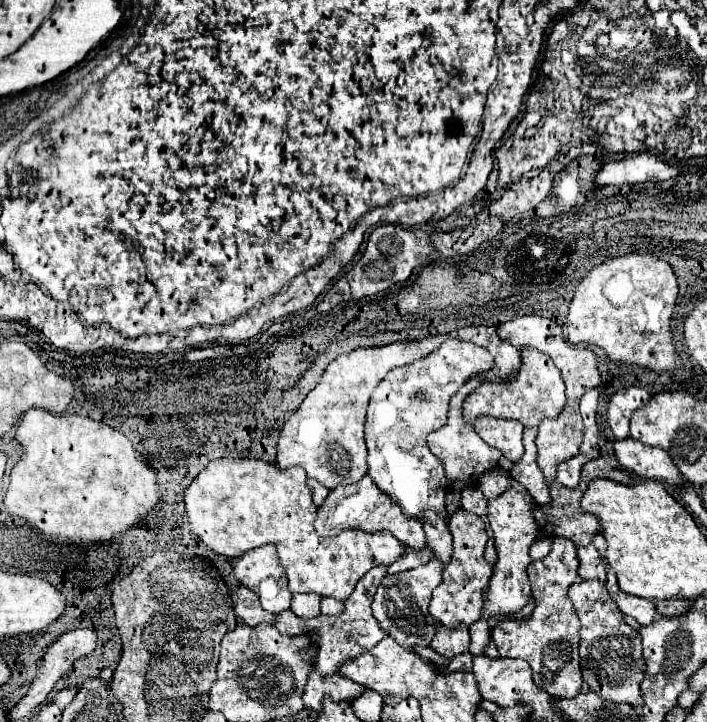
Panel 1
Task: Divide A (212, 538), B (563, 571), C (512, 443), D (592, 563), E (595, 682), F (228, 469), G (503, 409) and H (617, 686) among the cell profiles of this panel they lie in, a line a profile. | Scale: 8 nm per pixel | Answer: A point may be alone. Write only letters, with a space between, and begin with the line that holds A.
A F
B
C
D
E H
G

